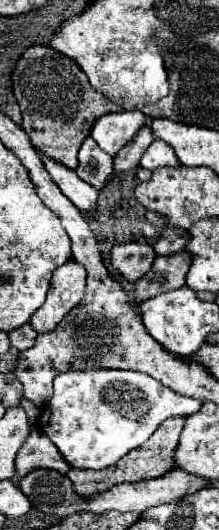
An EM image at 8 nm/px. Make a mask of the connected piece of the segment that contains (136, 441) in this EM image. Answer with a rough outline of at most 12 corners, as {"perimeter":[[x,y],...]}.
{"perimeter":[[138,371],[60,373],[40,425],[72,467],[106,469],[194,415]]}

